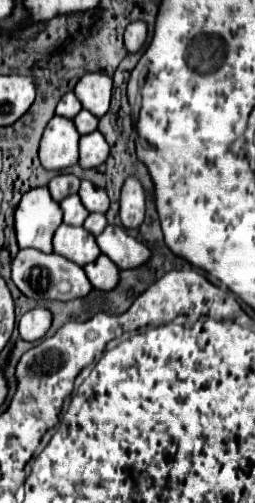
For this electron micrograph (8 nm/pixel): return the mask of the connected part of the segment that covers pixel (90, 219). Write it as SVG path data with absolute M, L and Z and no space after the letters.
M90 213L84 221L84 229L90 231L94 237L98 237L106 227L106 217L102 213Z

